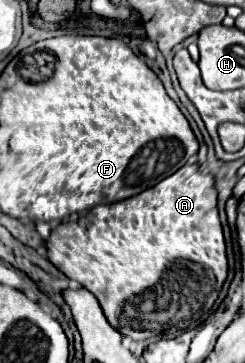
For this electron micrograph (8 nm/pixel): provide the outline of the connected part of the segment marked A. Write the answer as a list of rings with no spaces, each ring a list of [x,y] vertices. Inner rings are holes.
[[[198,164],[182,166],[160,184],[128,200],[94,206],[94,210],[76,222],[60,222],[46,242],[50,262],[70,280],[76,280],[90,290],[98,298],[108,322],[132,340],[186,332],[186,318],[190,320],[194,314],[210,312],[228,276],[226,242],[218,216],[214,176],[204,174]],[[188,264],[200,266],[200,274],[208,274],[208,280],[196,278],[196,268],[188,268]]]

